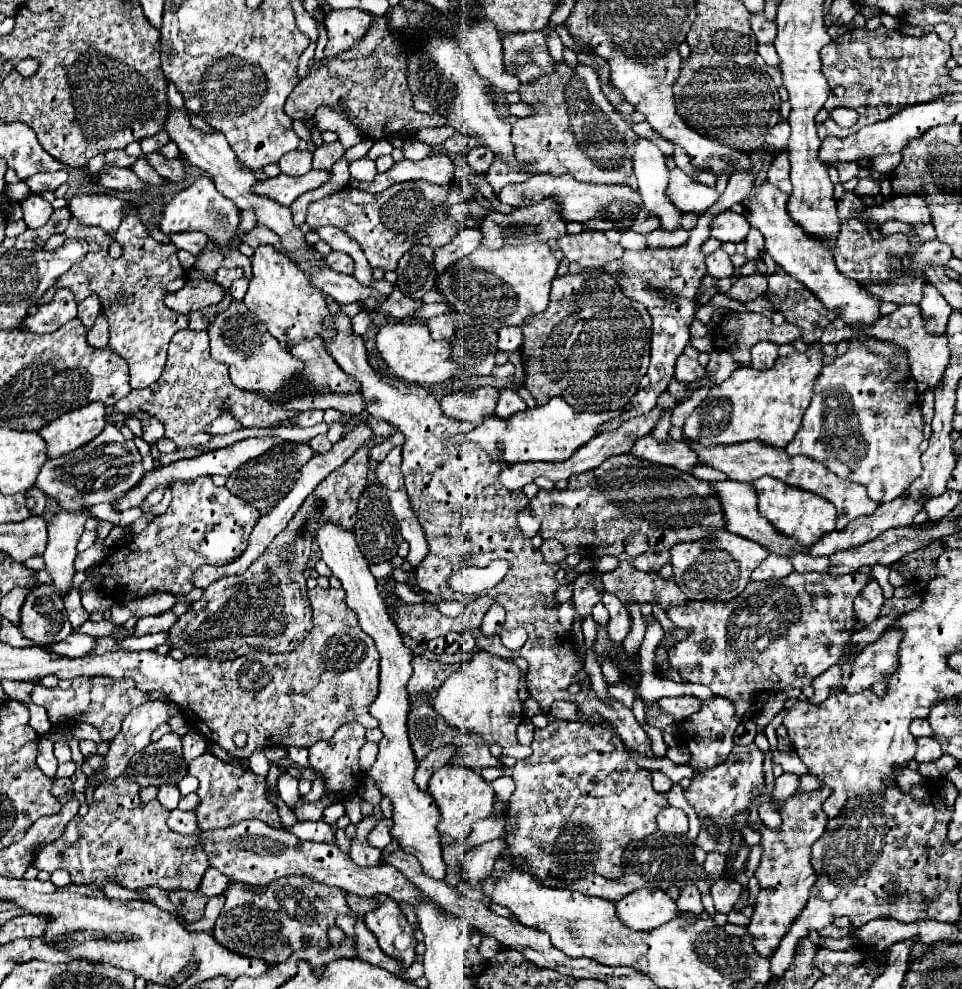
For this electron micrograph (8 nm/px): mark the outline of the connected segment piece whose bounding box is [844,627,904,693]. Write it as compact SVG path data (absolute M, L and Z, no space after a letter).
M888 629L876 643L868 645L870 651L858 655L852 667L852 675L846 693L858 693L870 689L876 681L884 681L884 677L896 673L898 669L898 645L904 633L900 629Z

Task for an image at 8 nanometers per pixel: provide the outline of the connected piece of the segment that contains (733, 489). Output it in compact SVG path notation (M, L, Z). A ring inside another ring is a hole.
M718 481L712 483L712 487L718 489L718 497L722 501L724 507L724 521L726 521L726 529L730 533L736 533L744 539L756 541L762 547L766 547L770 553L776 555L792 555L792 553L808 553L808 547L796 543L794 539L788 539L786 535L780 535L780 531L776 531L772 527L772 523L768 523L768 519L760 517L758 513L758 499L756 499L756 491L752 489L752 483L740 483L740 481Z

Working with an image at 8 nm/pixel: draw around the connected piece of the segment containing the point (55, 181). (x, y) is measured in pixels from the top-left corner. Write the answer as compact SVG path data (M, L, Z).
M62 169L58 173L40 173L40 175L34 175L26 181L26 185L30 187L30 191L36 191L36 193L42 193L42 191L54 191L58 189L62 183L66 183L68 179L68 169Z

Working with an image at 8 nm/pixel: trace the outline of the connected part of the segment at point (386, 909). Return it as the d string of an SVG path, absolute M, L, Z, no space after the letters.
M376 895L376 899L384 899L384 903L376 911L370 911L364 921L376 935L380 949L404 967L410 967L416 961L414 949L418 943L414 939L414 929L394 899L386 895Z

